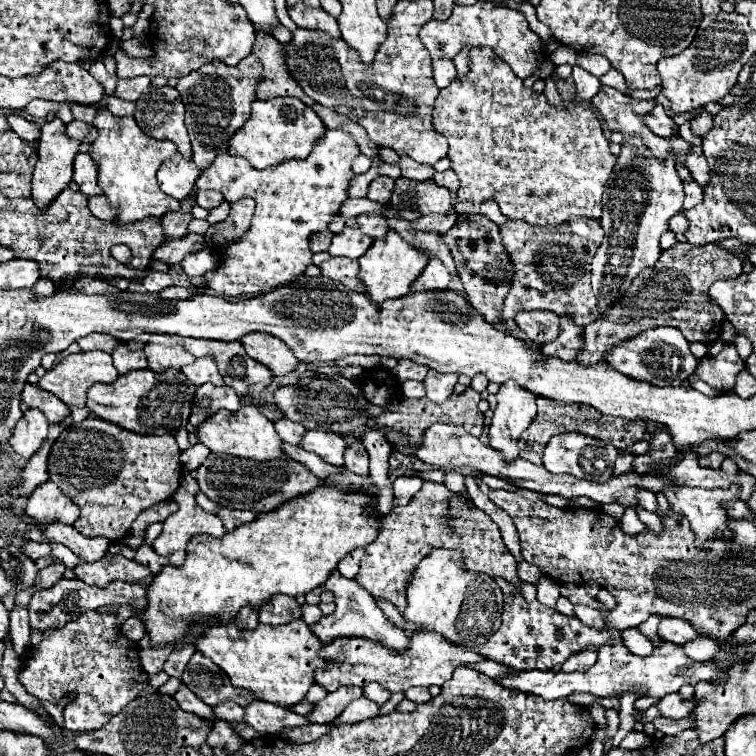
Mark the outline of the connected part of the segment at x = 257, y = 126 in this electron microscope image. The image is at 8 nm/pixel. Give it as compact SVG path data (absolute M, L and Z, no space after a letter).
M272 98L272 100L256 100L252 104L252 114L242 128L236 130L228 144L230 156L246 158L254 168L270 168L282 164L290 158L306 158L312 152L316 138L326 132L322 120L316 112L300 102L298 98Z

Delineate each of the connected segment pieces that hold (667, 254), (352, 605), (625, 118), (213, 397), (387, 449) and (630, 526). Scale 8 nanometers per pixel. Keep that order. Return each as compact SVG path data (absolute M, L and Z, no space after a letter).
M678 242L672 248L662 250L656 266L640 272L640 276L632 280L632 288L628 288L628 292L608 312L602 312L598 320L584 328L584 348L576 356L576 362L598 364L606 348L660 326L678 328L688 342L702 342L706 346L712 344L722 332L724 312L722 308L710 304L708 288L716 280L730 280L740 274L742 260L718 244L692 248L686 242Z
M335 569L326 583L318 588L314 588L312 592L306 594L306 602L308 604L318 604L320 602L320 594L330 591L334 595L336 610L324 618L320 618L316 624L312 624L312 634L316 634L324 644L332 642L334 638L340 636L362 636L362 638L370 638L374 642L380 642L392 650L404 650L408 646L408 634L404 630L400 630L398 626L394 626L384 614L382 610L376 606L376 602L372 600L372 596L368 596L368 592L364 588L360 588L354 580L344 578L340 572Z
M602 86L600 92L592 98L592 104L594 104L594 108L602 114L604 122L606 122L606 126L608 126L610 130L618 130L618 132L624 134L624 142L628 142L630 138L638 136L638 138L642 138L642 142L652 150L652 154L654 154L656 158L664 158L668 150L674 150L674 156L676 156L680 162L684 162L684 158L686 158L686 154L688 154L688 148L690 148L690 144L688 144L686 140L682 140L682 138L668 138L668 140L666 140L666 138L656 136L652 130L648 130L648 128L644 126L643 117L655 107L656 102L654 102L654 100L634 100L634 98L630 98L630 96L622 94L622 92L618 92L618 90L614 90L614 88Z
M204 384L196 390L194 404L192 404L192 414L190 414L190 424L196 428L202 424L206 418L216 414L220 408L226 408L230 412L236 412L240 408L240 398L238 394L228 388L228 386L212 386Z
M376 428L372 430L364 430L360 434L360 440L368 452L370 458L370 478L374 480L374 484L378 486L376 492L376 514L378 516L386 516L392 510L392 502L394 502L394 494L392 494L392 480L388 476L388 458L392 452L392 446L388 444L388 440L384 440L384 434Z
M630 506L630 508L626 508L626 512L624 512L624 516L622 516L622 520L620 520L620 526L622 526L622 530L626 532L626 534L638 534L638 532L642 532L646 526L638 520L638 516L636 516L636 510Z

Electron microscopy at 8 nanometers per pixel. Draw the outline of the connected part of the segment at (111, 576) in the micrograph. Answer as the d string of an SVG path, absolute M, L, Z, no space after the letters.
M106 554L98 562L86 562L80 560L80 564L74 568L76 576L94 586L108 586L112 580L126 580L126 582L140 582L148 576L152 576L150 568L144 568L142 564L136 564L134 560L126 560L124 556L110 556Z

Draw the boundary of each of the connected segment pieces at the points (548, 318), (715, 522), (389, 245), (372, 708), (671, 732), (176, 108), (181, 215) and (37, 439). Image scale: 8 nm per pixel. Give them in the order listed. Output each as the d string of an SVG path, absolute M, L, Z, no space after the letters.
M522 310L516 314L514 322L528 334L528 340L539 344L549 343L560 332L560 318L546 310Z
M666 486L662 488L670 506L684 514L690 520L690 526L696 534L696 546L702 546L708 540L730 536L726 526L728 514L722 508L722 502L738 498L740 486L730 486L728 490L706 490L692 486Z
M388 230L388 236L374 240L374 244L368 248L368 252L364 256L360 256L358 262L360 262L360 280L368 288L366 296L372 302L382 304L384 300L400 298L410 292L410 284L426 268L428 256L424 252L420 252L418 248L414 248L412 244L408 244L396 230Z
M365 696L358 698L358 700L352 700L348 704L348 708L332 722L334 726L336 724L348 724L348 722L358 722L358 720L368 720L372 716L378 716L380 714L380 706L372 700L368 700Z
M656 718L656 720L652 720L652 724L654 724L654 728L656 728L656 730L662 730L662 732L664 732L664 734L668 734L668 736L676 736L678 732L682 732L682 730L690 728L690 726L692 726L692 720L688 720L688 718L684 718L684 720Z
M150 86L146 94L136 100L134 118L138 126L156 140L170 140L178 146L178 152L190 158L190 138L184 126L184 104L176 88Z
M190 194L188 198L180 200L180 212L168 212L168 216L160 218L168 238L182 238L182 236L186 236L186 226L192 220L190 210L192 210L194 204L196 204L194 196Z
M30 408L22 414L22 418L12 428L12 436L10 436L8 442L12 444L16 454L30 458L32 454L38 452L38 448L42 446L46 436L48 436L46 416L40 410Z

